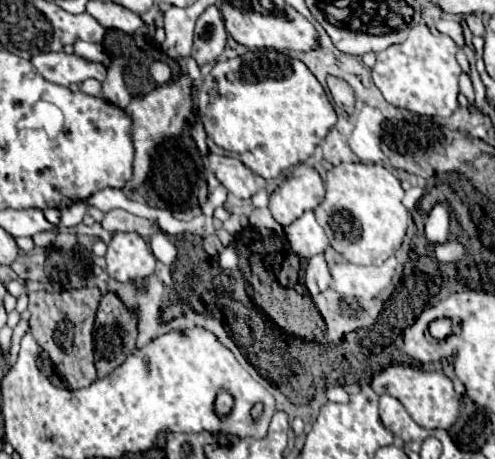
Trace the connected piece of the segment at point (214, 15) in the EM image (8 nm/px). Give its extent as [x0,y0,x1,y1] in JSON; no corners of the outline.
[193,5,227,65]

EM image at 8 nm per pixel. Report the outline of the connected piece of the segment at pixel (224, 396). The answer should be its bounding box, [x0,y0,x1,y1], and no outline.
[215,392,233,415]

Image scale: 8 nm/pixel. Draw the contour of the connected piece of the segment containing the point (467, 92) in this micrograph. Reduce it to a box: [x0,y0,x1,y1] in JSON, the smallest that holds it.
[459,73,475,111]

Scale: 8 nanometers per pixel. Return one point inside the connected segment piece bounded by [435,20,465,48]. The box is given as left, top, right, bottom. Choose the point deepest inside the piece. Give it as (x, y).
(451, 28)

